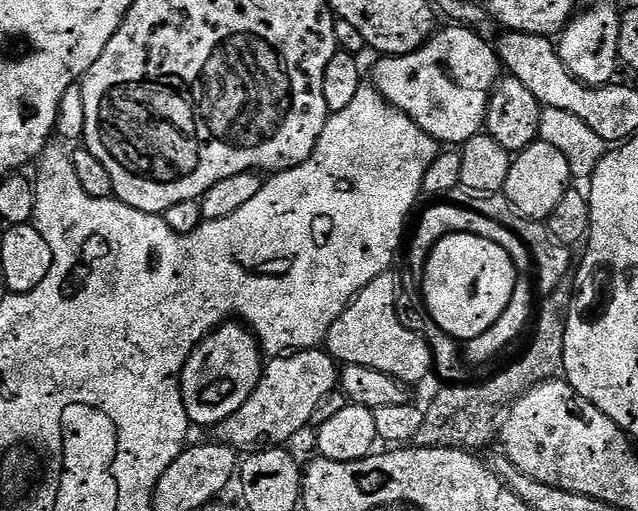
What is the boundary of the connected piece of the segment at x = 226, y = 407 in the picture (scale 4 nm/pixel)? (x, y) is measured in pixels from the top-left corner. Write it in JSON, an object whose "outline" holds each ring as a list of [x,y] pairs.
{"outline":[[[229,320],[213,329],[191,352],[181,373],[181,395],[190,423],[194,427],[216,428],[220,422],[227,420],[235,412],[239,412],[239,408],[243,408],[243,404],[247,404],[247,396],[251,396],[251,392],[255,392],[262,373],[263,351],[248,326]]]}

